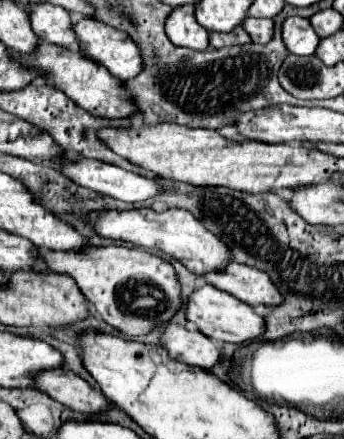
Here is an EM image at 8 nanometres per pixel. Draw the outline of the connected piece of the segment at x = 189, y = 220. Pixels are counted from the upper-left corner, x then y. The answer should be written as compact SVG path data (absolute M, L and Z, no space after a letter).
M153 209L103 211L103 213L91 213L89 223L103 237L123 239L145 249L159 249L181 261L195 275L221 271L231 263L231 249L227 247L227 243L223 243L219 237L209 233L205 225L185 209L167 209L163 213L157 213Z

